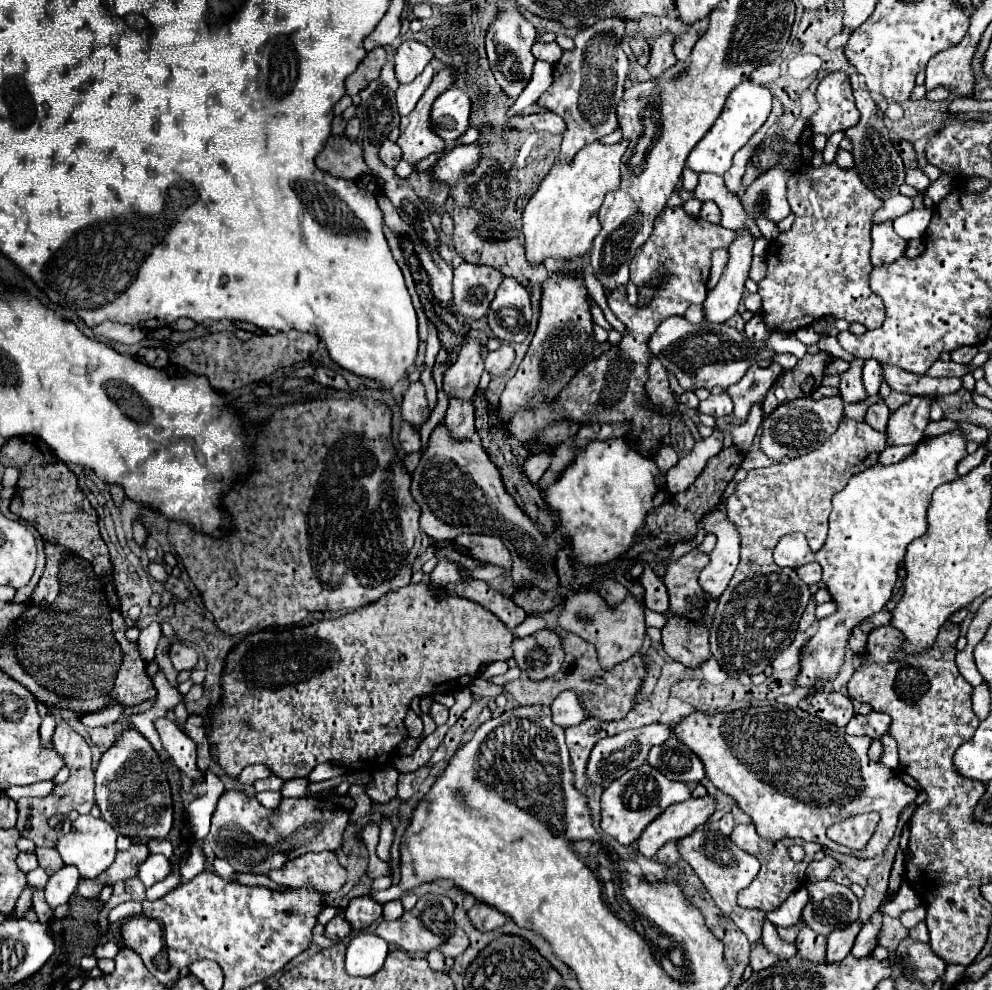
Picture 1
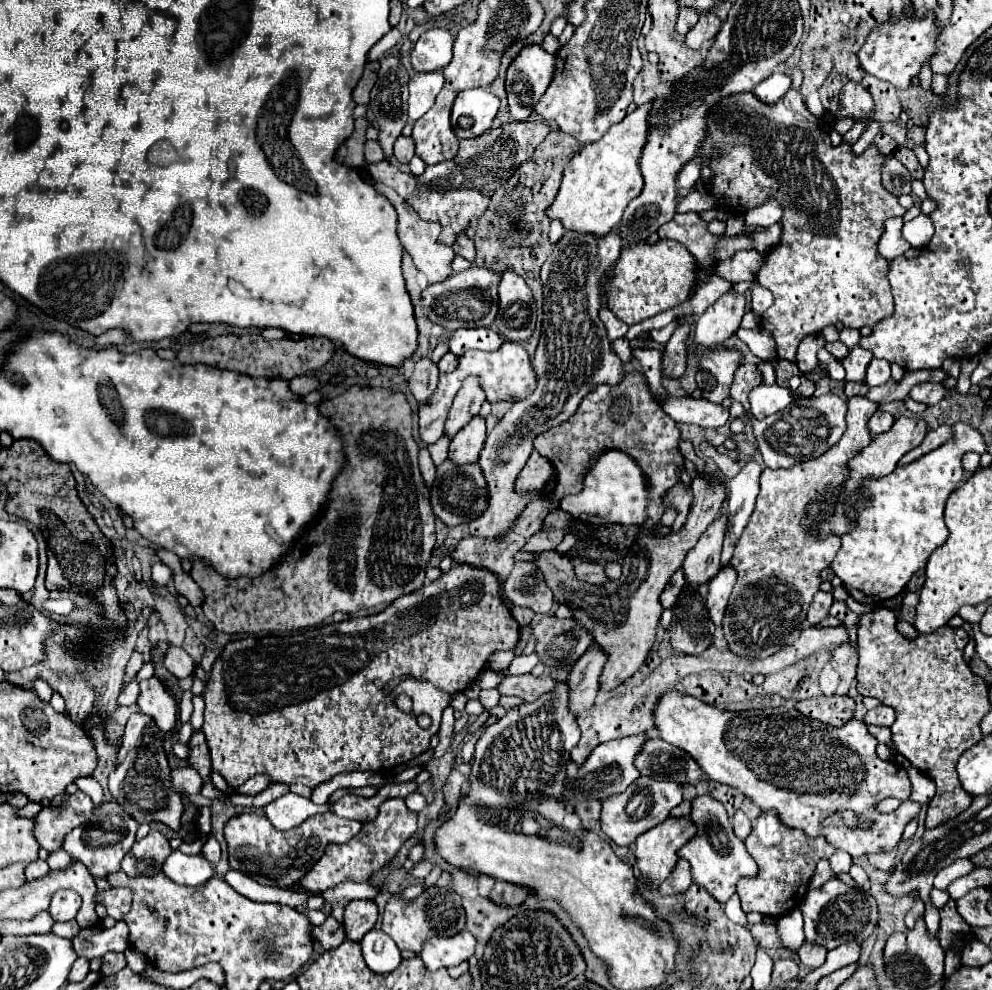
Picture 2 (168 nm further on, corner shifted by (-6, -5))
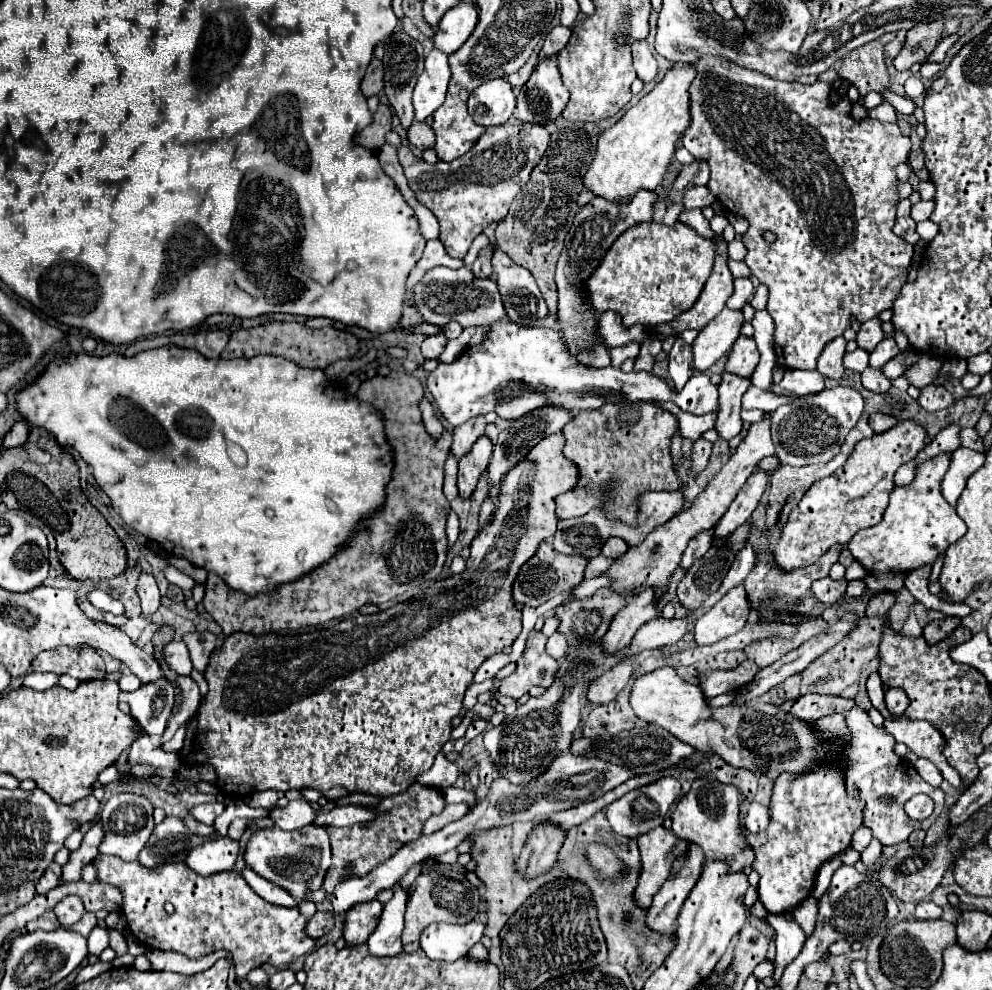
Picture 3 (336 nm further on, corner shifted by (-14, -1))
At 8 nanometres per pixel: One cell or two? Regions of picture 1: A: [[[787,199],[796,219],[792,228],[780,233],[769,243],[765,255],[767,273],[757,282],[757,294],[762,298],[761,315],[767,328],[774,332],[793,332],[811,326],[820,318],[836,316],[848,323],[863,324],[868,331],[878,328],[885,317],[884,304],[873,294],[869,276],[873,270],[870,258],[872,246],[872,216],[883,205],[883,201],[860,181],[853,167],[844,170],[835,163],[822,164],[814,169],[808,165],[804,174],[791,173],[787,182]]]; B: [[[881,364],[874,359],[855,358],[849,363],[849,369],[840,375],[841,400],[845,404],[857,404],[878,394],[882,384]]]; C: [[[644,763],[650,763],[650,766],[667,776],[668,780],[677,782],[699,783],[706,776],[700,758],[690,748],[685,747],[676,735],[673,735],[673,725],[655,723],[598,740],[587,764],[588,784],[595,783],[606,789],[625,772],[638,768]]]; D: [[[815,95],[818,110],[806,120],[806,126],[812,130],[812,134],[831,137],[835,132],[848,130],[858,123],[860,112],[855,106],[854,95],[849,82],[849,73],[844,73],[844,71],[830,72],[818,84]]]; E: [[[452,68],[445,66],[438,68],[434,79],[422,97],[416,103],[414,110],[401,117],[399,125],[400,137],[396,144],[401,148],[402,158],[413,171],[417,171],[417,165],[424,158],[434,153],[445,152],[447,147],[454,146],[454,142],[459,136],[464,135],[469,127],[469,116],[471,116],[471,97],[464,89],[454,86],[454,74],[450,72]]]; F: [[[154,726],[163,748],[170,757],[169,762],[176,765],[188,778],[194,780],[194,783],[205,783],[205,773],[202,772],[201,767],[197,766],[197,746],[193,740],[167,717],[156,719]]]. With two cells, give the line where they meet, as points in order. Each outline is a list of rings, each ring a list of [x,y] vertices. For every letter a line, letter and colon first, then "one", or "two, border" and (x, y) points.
A: one
B: two, border (865, 360), (861, 371), (861, 380), (868, 397)
C: two, border (673, 735), (670, 735), (661, 744), (654, 745), (649, 750), (646, 757), (647, 762)
D: one
E: two, border (453, 86), (443, 91), (435, 99), (431, 104), (428, 115), (430, 127), (447, 146)
F: one

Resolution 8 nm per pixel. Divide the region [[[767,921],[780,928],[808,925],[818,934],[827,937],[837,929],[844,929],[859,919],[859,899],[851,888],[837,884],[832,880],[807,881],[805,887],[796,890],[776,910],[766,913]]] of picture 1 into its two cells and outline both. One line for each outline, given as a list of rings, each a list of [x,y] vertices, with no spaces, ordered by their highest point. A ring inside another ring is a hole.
[[[832,880],[805,883],[809,902],[803,911],[803,924],[827,937],[859,919],[859,899],[851,888]]]
[[[806,887],[793,892],[784,903],[776,910],[766,913],[767,921],[780,928],[802,926],[803,911],[809,902],[809,895]]]

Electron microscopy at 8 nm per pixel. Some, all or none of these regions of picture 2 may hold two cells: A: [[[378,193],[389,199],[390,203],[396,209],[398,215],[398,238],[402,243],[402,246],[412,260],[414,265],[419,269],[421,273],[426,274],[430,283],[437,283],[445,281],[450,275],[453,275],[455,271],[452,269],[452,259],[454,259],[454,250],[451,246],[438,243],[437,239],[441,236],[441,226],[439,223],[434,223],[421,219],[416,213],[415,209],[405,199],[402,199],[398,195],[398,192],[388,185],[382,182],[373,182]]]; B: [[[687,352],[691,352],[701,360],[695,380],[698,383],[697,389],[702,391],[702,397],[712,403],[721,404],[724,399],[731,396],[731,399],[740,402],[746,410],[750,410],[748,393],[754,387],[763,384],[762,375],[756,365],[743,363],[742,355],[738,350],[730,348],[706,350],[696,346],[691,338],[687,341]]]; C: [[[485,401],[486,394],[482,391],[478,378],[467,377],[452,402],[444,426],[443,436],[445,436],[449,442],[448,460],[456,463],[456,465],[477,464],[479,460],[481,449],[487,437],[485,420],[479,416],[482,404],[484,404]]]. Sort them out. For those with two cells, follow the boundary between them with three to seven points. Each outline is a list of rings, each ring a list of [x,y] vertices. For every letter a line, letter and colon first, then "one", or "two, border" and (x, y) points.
A: one
B: two, border (741, 361), (733, 372), (729, 387), (731, 395)
C: two, border (478, 416), (475, 415), (448, 441)

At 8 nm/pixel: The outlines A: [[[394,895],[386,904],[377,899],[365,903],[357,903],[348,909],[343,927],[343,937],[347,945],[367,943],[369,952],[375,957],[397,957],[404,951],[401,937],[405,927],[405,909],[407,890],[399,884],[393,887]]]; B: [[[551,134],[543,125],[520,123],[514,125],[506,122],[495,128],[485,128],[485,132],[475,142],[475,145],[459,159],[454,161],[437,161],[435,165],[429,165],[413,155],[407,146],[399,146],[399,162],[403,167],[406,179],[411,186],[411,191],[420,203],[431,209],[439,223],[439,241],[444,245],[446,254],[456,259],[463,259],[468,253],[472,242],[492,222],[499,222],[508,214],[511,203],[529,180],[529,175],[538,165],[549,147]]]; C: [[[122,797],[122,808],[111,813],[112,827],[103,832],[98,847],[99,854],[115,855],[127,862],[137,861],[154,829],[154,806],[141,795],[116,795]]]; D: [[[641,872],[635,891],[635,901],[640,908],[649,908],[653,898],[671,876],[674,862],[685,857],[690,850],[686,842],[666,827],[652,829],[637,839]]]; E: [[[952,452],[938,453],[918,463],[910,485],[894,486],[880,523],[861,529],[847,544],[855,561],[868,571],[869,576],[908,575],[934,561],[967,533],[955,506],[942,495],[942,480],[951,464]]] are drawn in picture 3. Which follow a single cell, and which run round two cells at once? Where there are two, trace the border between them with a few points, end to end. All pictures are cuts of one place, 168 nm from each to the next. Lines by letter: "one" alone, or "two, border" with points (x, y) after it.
A: two, border (383, 904), (377, 925), (366, 942)
B: one
C: one
D: one
E: one

